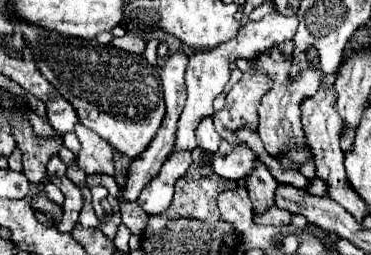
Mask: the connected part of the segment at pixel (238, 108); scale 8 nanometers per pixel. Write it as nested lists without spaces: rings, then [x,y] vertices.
[[[251,63],[251,67],[243,73],[243,79],[227,93],[225,107],[213,115],[215,129],[225,141],[245,145],[243,141],[237,141],[237,131],[257,131],[257,105],[267,89],[271,89],[271,81],[265,73],[261,73],[261,69],[257,69],[255,63]]]

